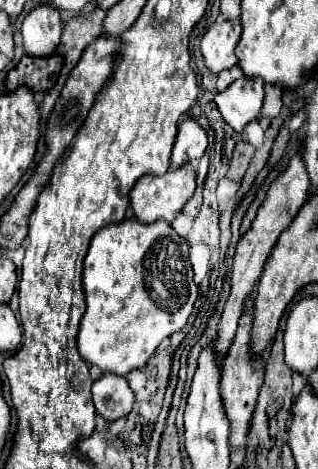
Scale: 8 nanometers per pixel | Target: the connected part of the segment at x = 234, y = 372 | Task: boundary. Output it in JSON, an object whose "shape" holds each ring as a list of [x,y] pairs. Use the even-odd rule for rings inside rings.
{"shape":[[[253,297],[247,299],[247,309],[239,321],[239,329],[235,335],[235,341],[231,343],[231,349],[227,353],[227,359],[223,363],[223,375],[221,375],[221,399],[223,399],[223,409],[225,417],[231,423],[231,435],[229,435],[229,447],[245,447],[247,443],[247,431],[249,423],[257,405],[257,395],[263,385],[263,373],[265,373],[265,363],[259,365],[259,361],[247,361],[247,333],[251,333],[251,301]]]}

